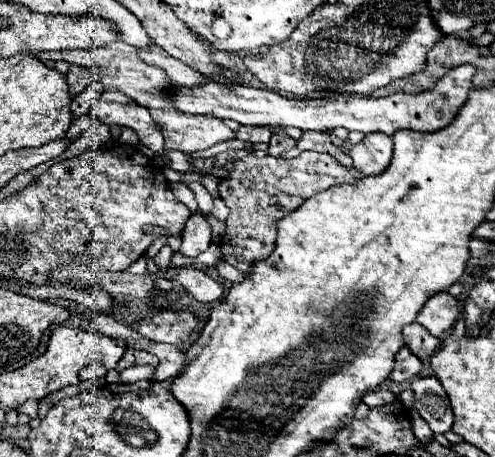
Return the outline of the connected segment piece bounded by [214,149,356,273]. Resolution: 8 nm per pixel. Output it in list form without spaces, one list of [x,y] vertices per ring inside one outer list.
[[[228,149],[214,157],[214,167],[232,165],[230,171],[220,179],[218,191],[230,215],[226,219],[226,235],[222,239],[222,255],[224,261],[242,273],[248,267],[264,257],[268,257],[274,249],[276,241],[276,225],[282,217],[298,209],[302,201],[308,197],[326,191],[338,183],[354,183],[354,175],[340,165],[334,157],[316,151],[302,151],[294,159],[280,157],[256,157],[252,151]]]

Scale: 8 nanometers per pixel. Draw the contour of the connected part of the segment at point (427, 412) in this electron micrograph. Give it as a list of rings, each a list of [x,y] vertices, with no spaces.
[[[416,377],[412,383],[412,391],[416,395],[416,409],[420,411],[422,419],[430,425],[434,433],[446,433],[452,429],[452,409],[442,389],[442,383],[432,377]]]

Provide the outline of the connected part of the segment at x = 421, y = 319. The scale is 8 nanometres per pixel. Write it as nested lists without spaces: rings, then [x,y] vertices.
[[[448,291],[436,293],[418,313],[416,321],[428,329],[428,333],[442,337],[450,331],[458,317],[458,299],[452,297]]]

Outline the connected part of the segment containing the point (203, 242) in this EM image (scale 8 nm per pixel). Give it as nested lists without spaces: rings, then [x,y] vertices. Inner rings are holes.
[[[196,211],[186,221],[186,229],[182,233],[182,247],[180,253],[186,257],[198,257],[198,253],[206,251],[206,247],[212,241],[212,229],[202,211]]]

